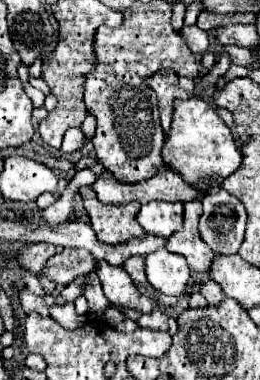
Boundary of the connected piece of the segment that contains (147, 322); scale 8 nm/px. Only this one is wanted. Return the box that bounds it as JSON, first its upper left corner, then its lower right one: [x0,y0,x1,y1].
[122,308,168,330]

